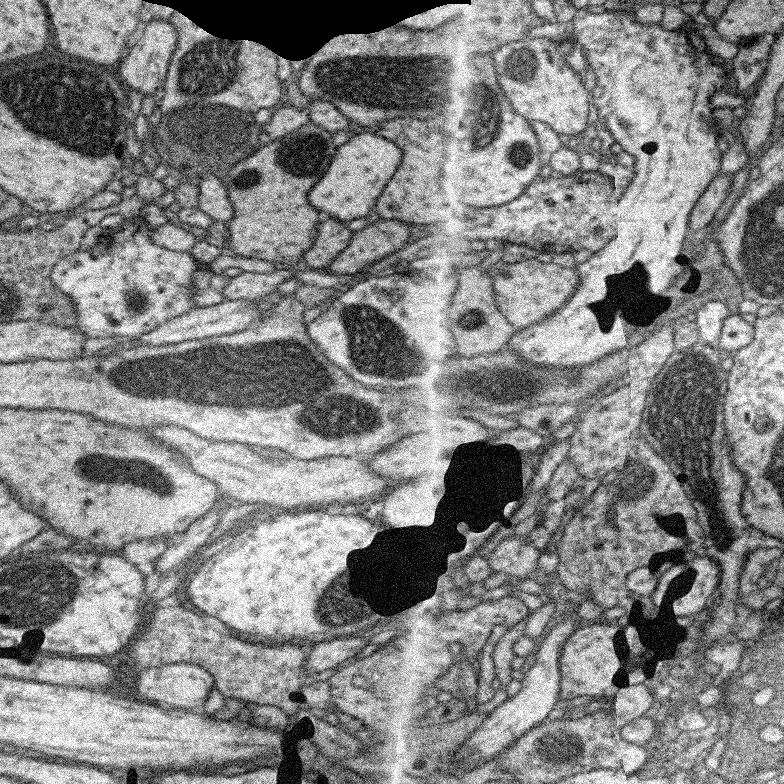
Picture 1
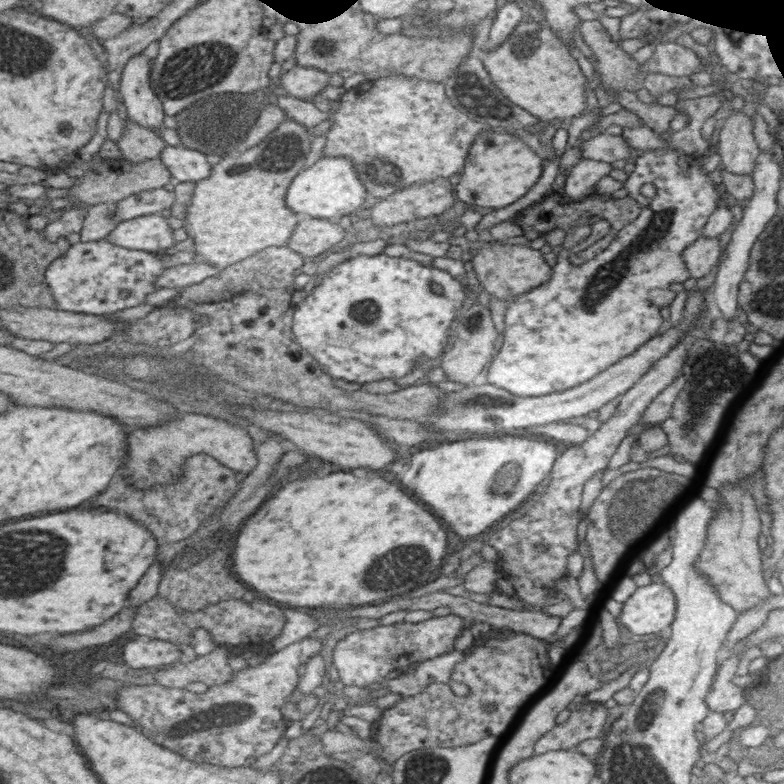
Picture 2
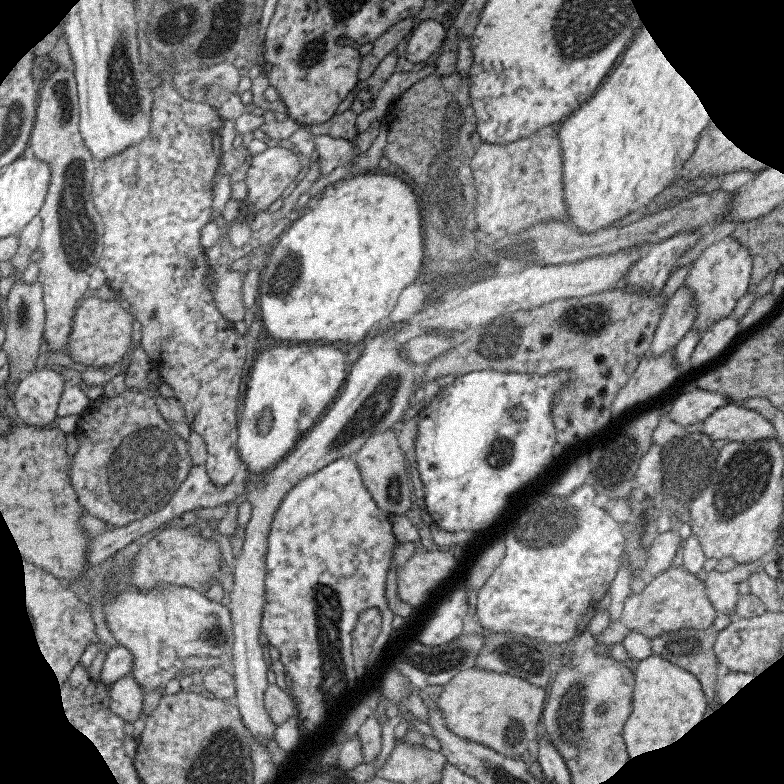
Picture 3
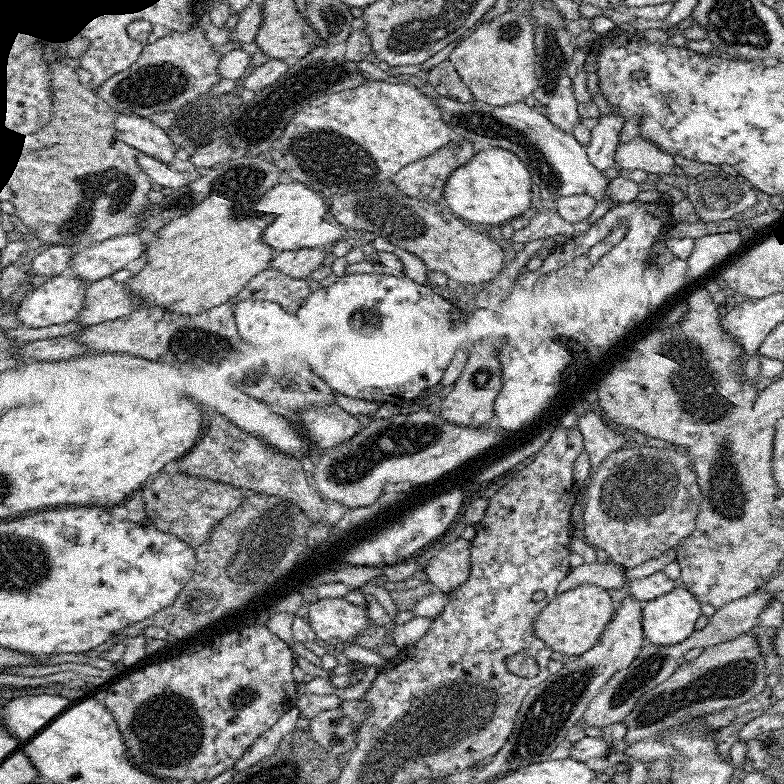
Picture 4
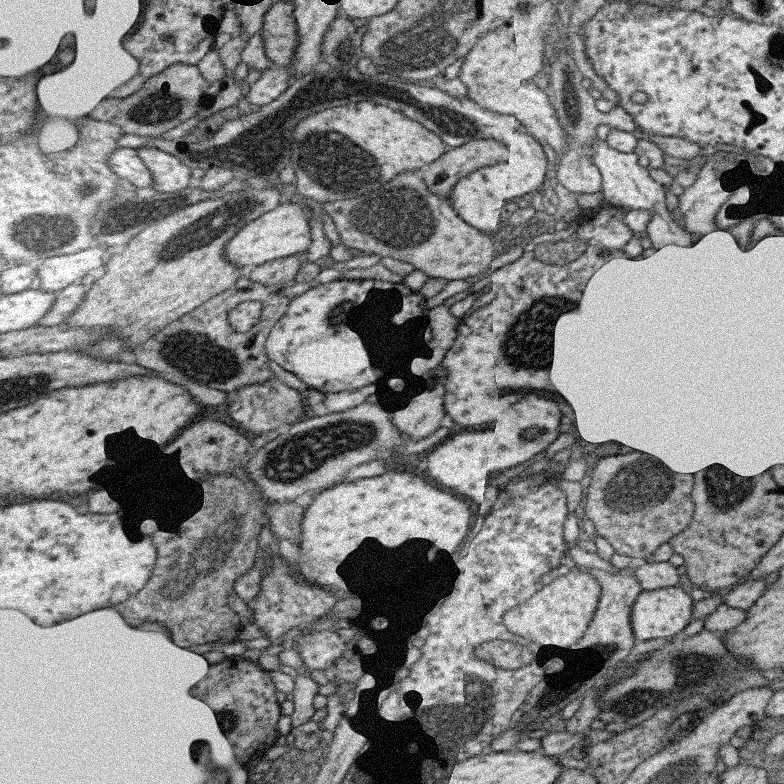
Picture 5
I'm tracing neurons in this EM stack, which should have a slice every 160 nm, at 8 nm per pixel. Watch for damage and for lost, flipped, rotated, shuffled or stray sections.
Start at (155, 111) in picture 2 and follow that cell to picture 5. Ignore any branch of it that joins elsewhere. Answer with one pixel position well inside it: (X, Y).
(169, 173)

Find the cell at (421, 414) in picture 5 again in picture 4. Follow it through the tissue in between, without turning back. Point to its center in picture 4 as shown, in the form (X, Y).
(471, 403)

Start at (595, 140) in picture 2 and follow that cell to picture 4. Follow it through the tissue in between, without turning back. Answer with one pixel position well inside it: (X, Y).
(640, 154)

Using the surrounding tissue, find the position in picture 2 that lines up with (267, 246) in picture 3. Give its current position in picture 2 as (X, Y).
(404, 597)

